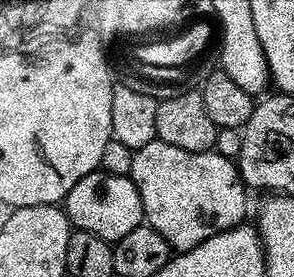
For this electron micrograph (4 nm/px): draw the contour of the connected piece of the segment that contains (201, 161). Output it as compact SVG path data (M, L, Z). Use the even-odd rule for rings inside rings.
M155 138L133 153L128 176L132 179L135 189L139 189L139 197L145 214L144 222L156 229L169 242L174 252L190 251L195 245L207 241L207 237L215 237L215 233L223 233L232 227L240 227L246 222L247 188L241 180L238 164L215 150L175 149L175 145L167 145L161 139Z

